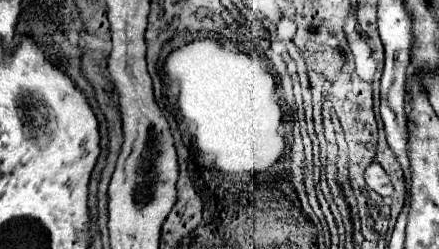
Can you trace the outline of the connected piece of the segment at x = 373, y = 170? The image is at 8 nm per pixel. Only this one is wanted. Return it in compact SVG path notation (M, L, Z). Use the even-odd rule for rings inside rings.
M371 163L365 169L365 183L369 185L369 189L379 193L383 199L389 199L393 193L393 185L391 185L387 173L383 171L383 167L379 163Z

